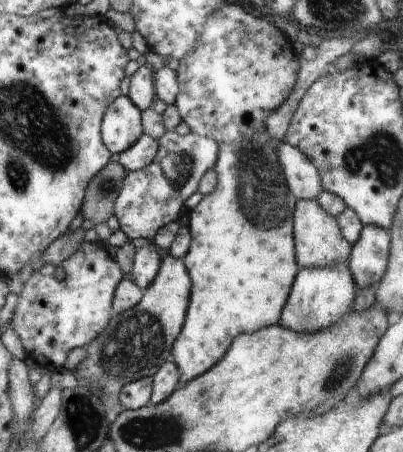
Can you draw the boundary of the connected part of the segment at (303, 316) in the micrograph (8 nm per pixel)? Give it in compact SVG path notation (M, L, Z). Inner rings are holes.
M349 265L336 267L299 267L294 279L290 295L280 315L279 325L284 325L298 333L316 333L320 329L328 329L340 320L342 315L353 311L356 299L356 281Z

